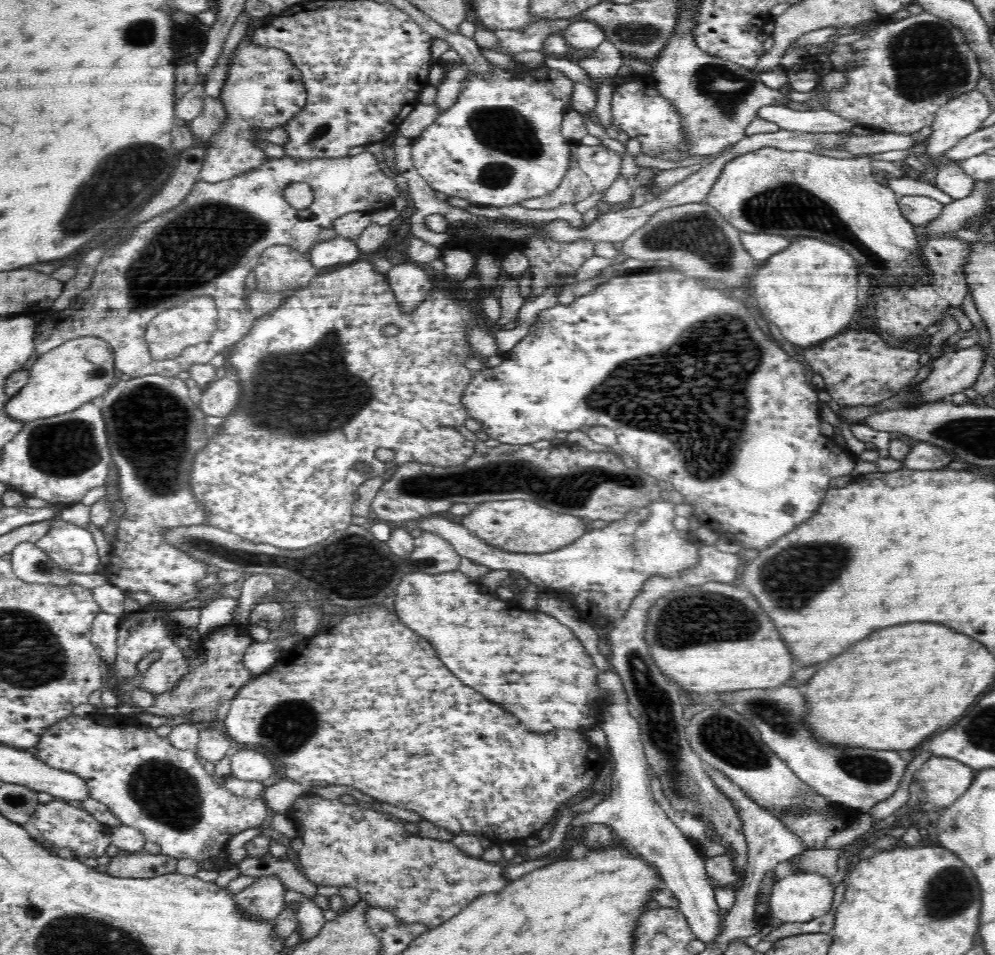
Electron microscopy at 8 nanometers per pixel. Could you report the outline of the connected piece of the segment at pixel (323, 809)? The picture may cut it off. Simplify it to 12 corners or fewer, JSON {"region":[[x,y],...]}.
{"region":[[314,794],[286,814],[317,886],[445,924],[506,863]]}

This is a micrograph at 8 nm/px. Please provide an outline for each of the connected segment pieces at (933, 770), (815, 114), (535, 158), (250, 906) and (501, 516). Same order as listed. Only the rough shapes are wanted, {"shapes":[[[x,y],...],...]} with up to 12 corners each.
{"shapes":[[[930,757],[916,772],[921,794],[954,804],[977,771],[956,759]],[[763,106],[758,118],[798,132],[850,131],[857,124],[829,110]],[[469,70],[412,141],[415,176],[480,206],[568,172],[573,80]],[[262,876],[235,894],[239,912],[276,919],[287,889],[278,876]],[[534,501],[480,504],[460,525],[492,547],[542,554],[591,520]]]}

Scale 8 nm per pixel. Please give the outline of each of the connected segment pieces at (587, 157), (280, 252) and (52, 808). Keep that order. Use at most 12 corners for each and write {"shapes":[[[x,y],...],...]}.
{"shapes":[[[579,144],[578,165],[596,192],[619,176],[623,160],[604,145]],[[266,248],[255,269],[260,292],[303,289],[318,274],[305,253]],[[62,799],[40,803],[28,826],[80,857],[111,845],[110,827]]]}

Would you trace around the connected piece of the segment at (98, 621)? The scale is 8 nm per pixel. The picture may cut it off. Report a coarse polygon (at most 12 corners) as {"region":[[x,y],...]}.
{"region":[[98,613],[90,627],[100,659],[115,666],[121,615]]}

